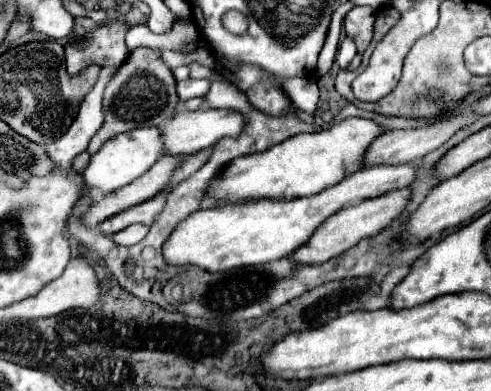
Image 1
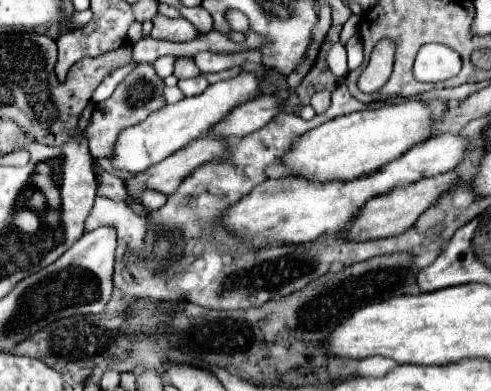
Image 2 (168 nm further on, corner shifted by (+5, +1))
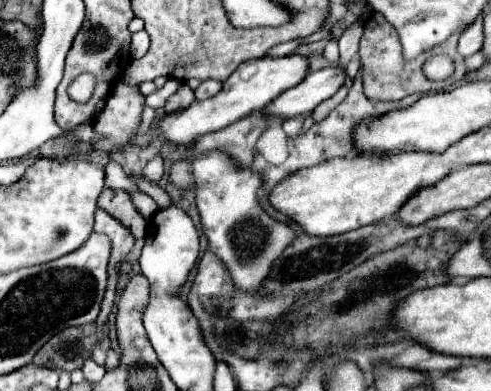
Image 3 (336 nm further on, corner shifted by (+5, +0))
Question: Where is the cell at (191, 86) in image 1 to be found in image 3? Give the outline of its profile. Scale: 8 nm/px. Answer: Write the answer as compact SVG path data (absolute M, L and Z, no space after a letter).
M207 79L203 81L197 89L195 89L195 99L207 99L207 97L213 97L215 93L221 91L221 83L219 81L213 81L213 79Z

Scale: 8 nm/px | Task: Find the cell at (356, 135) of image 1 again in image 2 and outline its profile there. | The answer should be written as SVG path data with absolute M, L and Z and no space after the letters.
M407 100L405 104L385 104L375 110L361 110L353 112L335 120L329 120L327 124L321 124L319 128L307 132L307 136L301 136L295 142L295 148L283 158L283 166L299 176L307 176L309 180L353 180L355 176L371 174L377 168L385 166L387 162L403 156L409 148L425 142L431 138L431 128L445 116L449 110L449 104L443 100L431 100L431 102L419 102L419 100Z

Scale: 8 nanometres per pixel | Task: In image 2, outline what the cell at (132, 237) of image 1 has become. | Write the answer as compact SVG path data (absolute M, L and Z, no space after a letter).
M146 189L141 197L144 210L158 210L167 201L167 196L152 189Z

